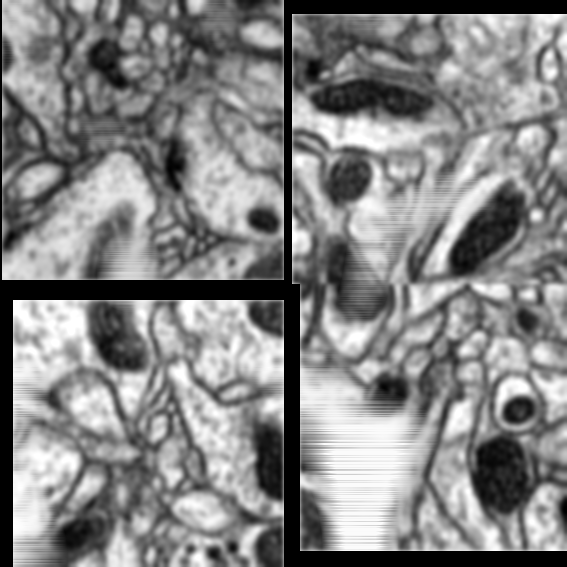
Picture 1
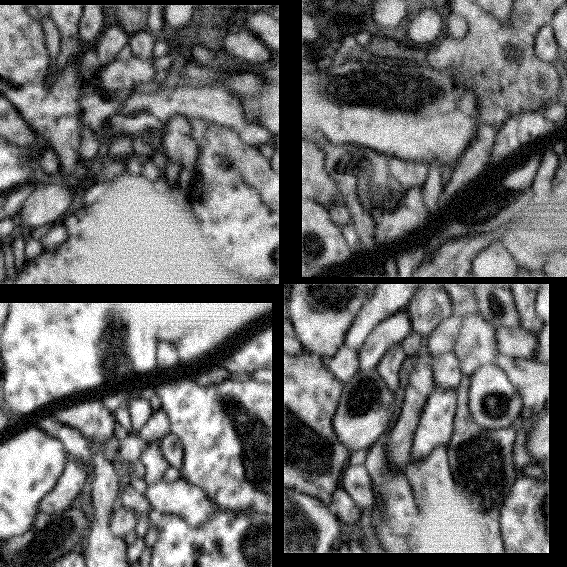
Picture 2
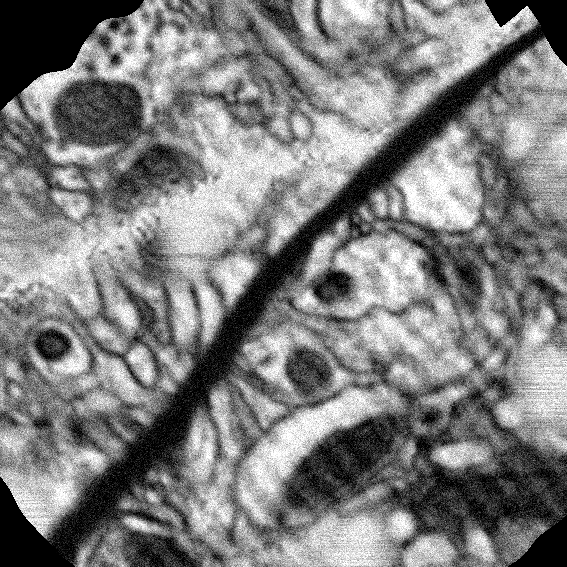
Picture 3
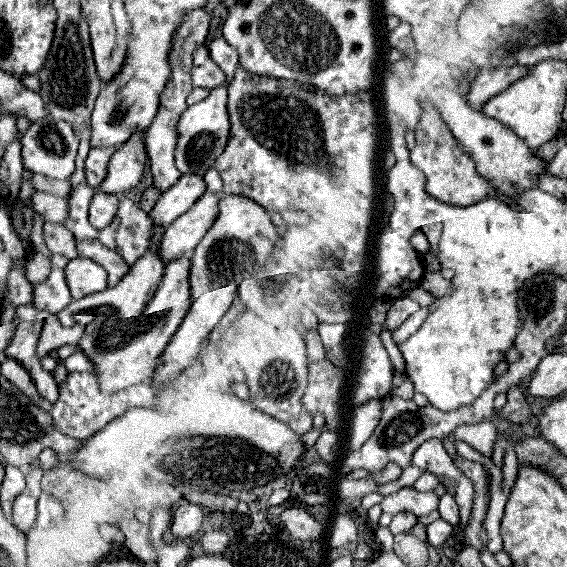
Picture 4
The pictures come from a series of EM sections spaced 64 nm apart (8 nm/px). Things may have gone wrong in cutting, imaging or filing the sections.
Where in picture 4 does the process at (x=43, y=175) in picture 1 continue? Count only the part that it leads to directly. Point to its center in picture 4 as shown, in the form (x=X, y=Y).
(x=555, y=375)

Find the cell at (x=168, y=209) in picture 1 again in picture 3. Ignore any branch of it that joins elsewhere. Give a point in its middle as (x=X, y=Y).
(x=395, y=209)

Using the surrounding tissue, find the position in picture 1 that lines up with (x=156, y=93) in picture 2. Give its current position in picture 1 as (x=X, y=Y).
(x=175, y=82)

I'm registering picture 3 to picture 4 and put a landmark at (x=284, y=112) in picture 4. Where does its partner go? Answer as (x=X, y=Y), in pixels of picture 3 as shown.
(x=152, y=177)

